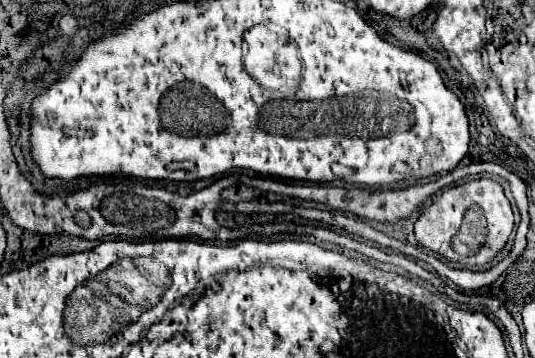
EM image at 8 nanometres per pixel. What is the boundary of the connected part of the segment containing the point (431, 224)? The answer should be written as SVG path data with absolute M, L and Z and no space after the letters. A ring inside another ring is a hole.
M477 179L477 181L469 181L469 183L463 183L463 185L457 185L457 187L451 187L451 189L443 191L443 195L437 197L433 201L433 205L427 207L425 213L415 223L415 239L417 239L419 247L429 249L429 251L441 255L449 263L459 263L461 267L489 263L505 247L511 231L513 231L513 211L511 203L505 197L503 187L495 179ZM471 205L477 205L477 207L483 209L485 217L487 217L487 225L489 225L489 235L487 235L485 245L475 255L459 257L459 255L455 255L455 251L451 247L451 239L455 235L455 217L461 217L461 223L463 223L463 215L465 215L465 211ZM503 217L505 217L505 221L501 221Z

